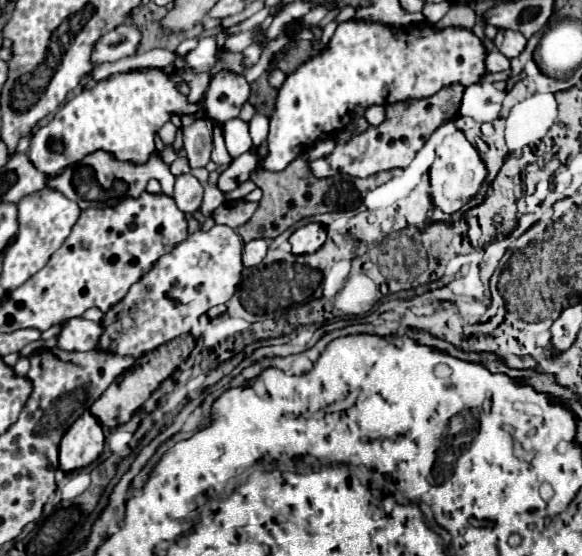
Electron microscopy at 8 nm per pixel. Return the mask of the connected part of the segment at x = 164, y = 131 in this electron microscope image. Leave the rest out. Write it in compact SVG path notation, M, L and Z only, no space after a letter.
M171 121L165 123L165 125L161 127L161 131L159 131L159 137L161 137L161 141L163 141L165 145L173 145L175 135L177 135L177 127L175 127Z

